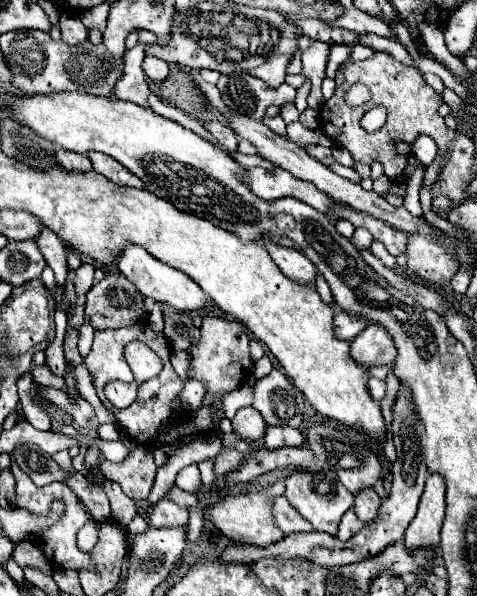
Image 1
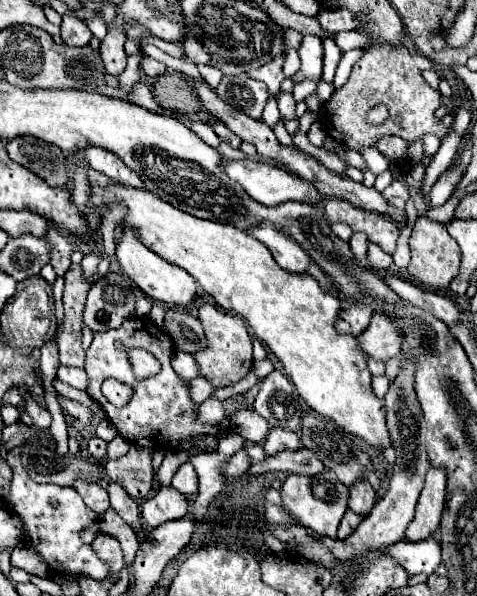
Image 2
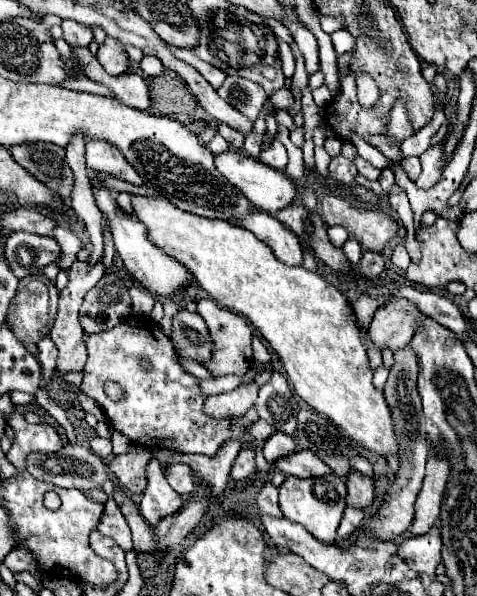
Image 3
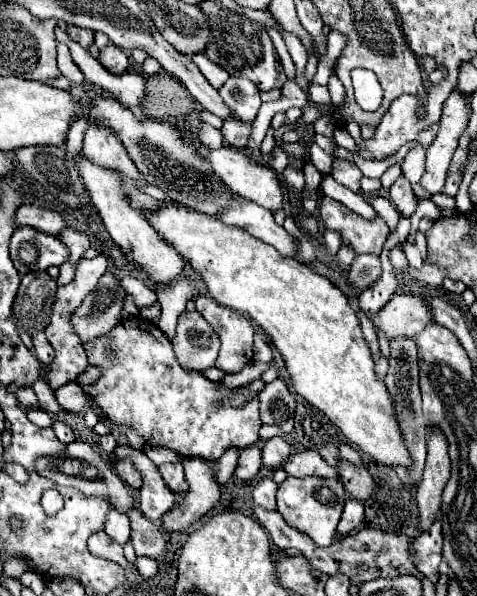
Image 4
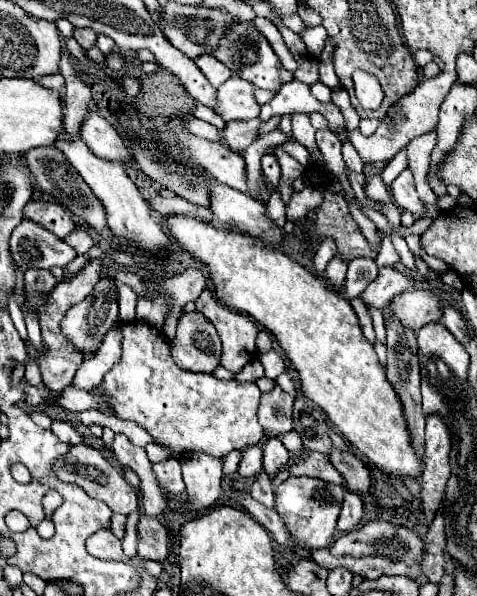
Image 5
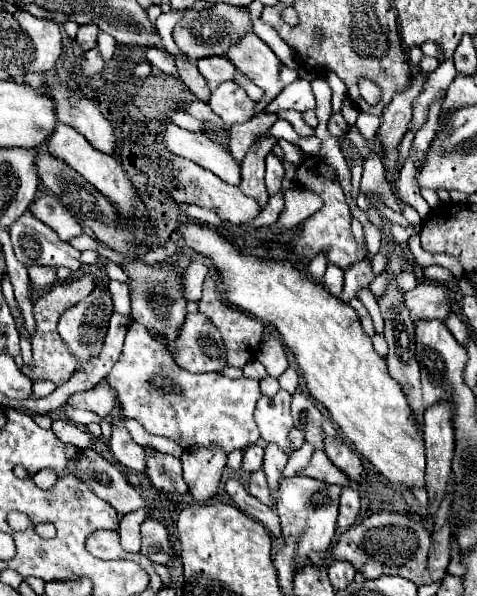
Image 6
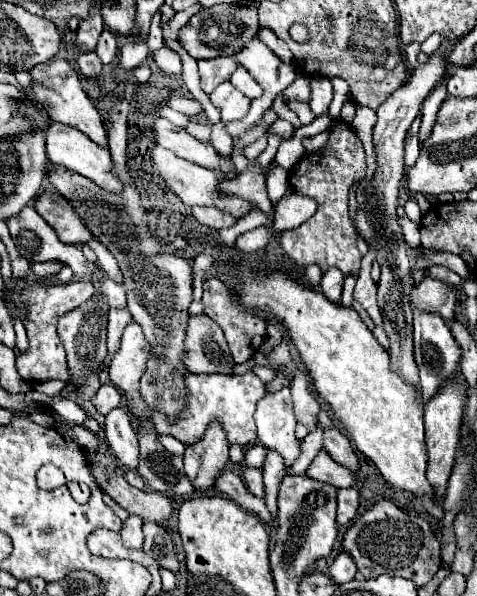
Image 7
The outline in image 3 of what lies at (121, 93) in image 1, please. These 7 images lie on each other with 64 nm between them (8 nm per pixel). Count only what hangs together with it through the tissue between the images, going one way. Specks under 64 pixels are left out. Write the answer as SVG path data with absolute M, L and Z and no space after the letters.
M86 77L66 80L63 82L63 87L69 90L87 92L100 96L110 96L112 94L111 90L103 84L91 81Z

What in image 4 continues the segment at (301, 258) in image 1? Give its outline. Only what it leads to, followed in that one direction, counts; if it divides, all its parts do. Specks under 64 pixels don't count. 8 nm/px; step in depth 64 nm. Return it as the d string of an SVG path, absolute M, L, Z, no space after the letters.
M234 196L230 206L220 214L220 220L224 224L244 228L258 240L272 244L284 258L298 258L296 240L280 224L274 222L272 212L254 202L248 202L246 198Z

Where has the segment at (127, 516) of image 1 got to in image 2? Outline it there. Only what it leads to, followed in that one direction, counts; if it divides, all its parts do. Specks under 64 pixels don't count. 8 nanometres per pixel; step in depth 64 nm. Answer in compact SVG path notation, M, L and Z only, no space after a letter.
M110 482L108 484L108 494L110 494L110 506L118 512L118 516L126 522L126 524L132 524L140 518L140 512L138 512L138 504L124 492L124 488L116 482Z

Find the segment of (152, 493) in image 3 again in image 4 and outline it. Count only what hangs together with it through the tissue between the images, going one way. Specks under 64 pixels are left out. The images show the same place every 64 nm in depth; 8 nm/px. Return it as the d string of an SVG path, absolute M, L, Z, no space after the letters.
M118 446L114 454L118 458L130 456L134 466L140 470L144 480L140 488L140 510L148 520L160 520L168 510L172 510L176 496L172 490L168 490L162 474L158 472L158 466L142 450L134 450L132 446Z

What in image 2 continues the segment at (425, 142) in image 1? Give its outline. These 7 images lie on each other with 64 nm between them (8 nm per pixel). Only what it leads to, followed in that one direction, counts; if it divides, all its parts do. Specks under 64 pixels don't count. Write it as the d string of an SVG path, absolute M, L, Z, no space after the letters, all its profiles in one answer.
M425 134L421 139L423 142L424 156L433 157L441 145L441 140L431 134Z

